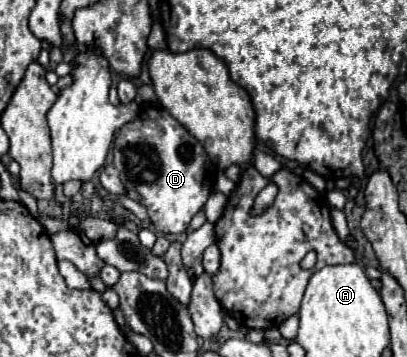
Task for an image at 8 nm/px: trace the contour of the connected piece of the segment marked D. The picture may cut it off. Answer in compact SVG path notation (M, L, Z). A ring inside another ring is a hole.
M151 105L141 115L125 123L113 143L113 165L119 171L129 195L147 209L159 233L183 233L191 219L205 207L213 191L215 167L209 161L201 141L187 127L171 117L161 105Z

